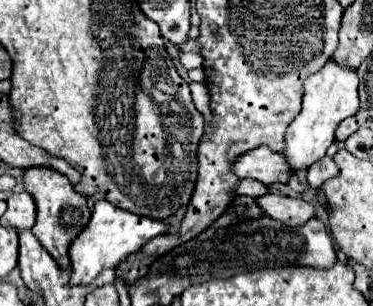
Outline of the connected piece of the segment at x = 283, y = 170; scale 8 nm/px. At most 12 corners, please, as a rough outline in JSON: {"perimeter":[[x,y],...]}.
{"perimeter":[[257,147],[237,159],[241,179],[287,183],[293,171],[281,153]]}

